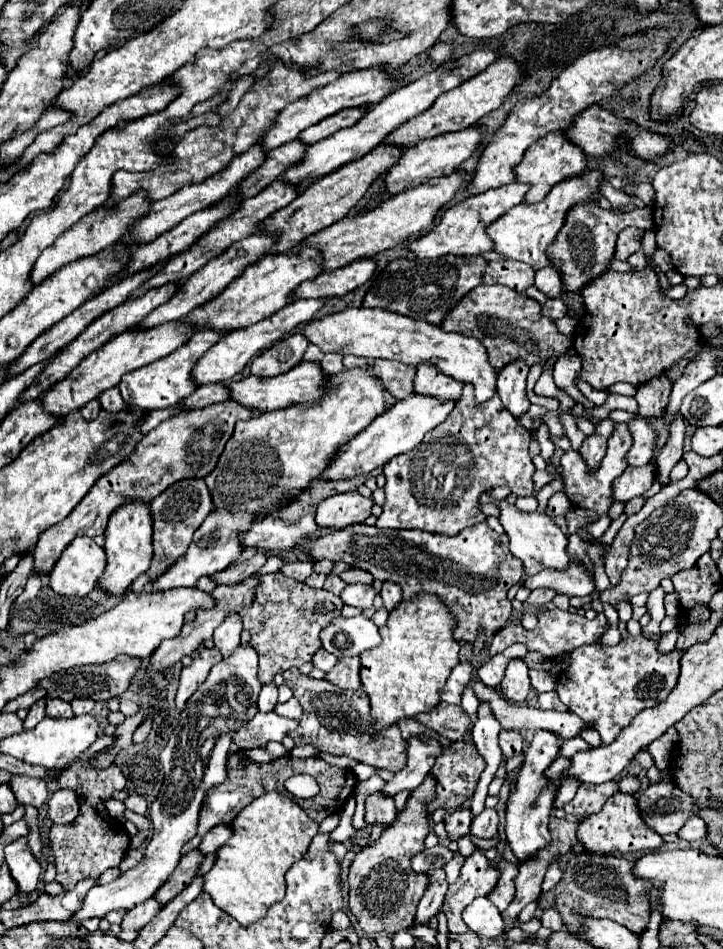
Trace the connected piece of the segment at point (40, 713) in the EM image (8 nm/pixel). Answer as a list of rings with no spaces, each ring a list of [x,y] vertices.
[[[41,698],[39,702],[35,702],[35,704],[29,708],[29,714],[27,714],[25,722],[23,722],[25,730],[35,728],[35,726],[37,726],[37,724],[39,724],[43,718],[45,718],[45,700]]]

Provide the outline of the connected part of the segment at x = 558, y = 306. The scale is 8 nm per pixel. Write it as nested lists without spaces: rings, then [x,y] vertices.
[[[551,298],[543,304],[543,314],[557,320],[557,318],[563,318],[563,316],[569,316],[569,308],[563,304],[563,300],[559,298]]]

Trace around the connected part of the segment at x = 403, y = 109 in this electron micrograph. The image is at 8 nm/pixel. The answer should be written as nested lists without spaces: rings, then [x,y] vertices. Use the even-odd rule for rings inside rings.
[[[475,50],[469,56],[463,56],[459,60],[451,60],[451,62],[441,64],[431,74],[425,74],[423,78],[403,86],[401,90],[395,90],[393,94],[389,94],[389,98],[383,98],[383,102],[369,108],[369,112],[363,116],[363,120],[359,120],[355,126],[343,128],[343,130],[331,134],[327,140],[319,140],[317,144],[311,144],[305,158],[303,158],[303,162],[299,162],[297,166],[291,166],[291,170],[287,170],[283,180],[297,184],[307,176],[325,176],[325,174],[337,170],[339,166],[361,158],[363,154],[373,150],[387,134],[391,134],[391,130],[399,128],[403,122],[419,116],[421,112],[425,112],[441,94],[445,94],[445,92],[453,90],[455,86],[463,84],[465,80],[473,78],[475,74],[485,70],[491,62],[495,62],[499,56],[501,54],[495,54],[495,50]]]

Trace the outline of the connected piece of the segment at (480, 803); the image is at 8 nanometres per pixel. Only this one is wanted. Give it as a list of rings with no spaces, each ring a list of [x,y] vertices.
[[[479,702],[479,710],[477,710],[477,720],[473,724],[471,730],[471,738],[479,750],[479,754],[485,758],[487,768],[481,774],[481,780],[477,784],[475,796],[471,800],[471,810],[473,816],[479,814],[479,810],[485,808],[485,798],[487,798],[487,788],[491,784],[491,780],[495,778],[495,772],[503,760],[501,748],[499,748],[499,732],[501,732],[501,724],[495,718],[489,702]]]

